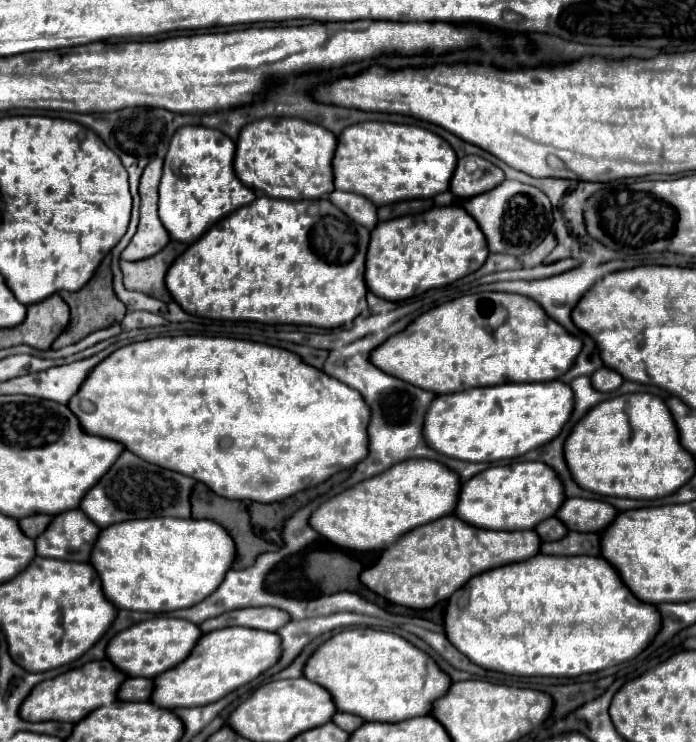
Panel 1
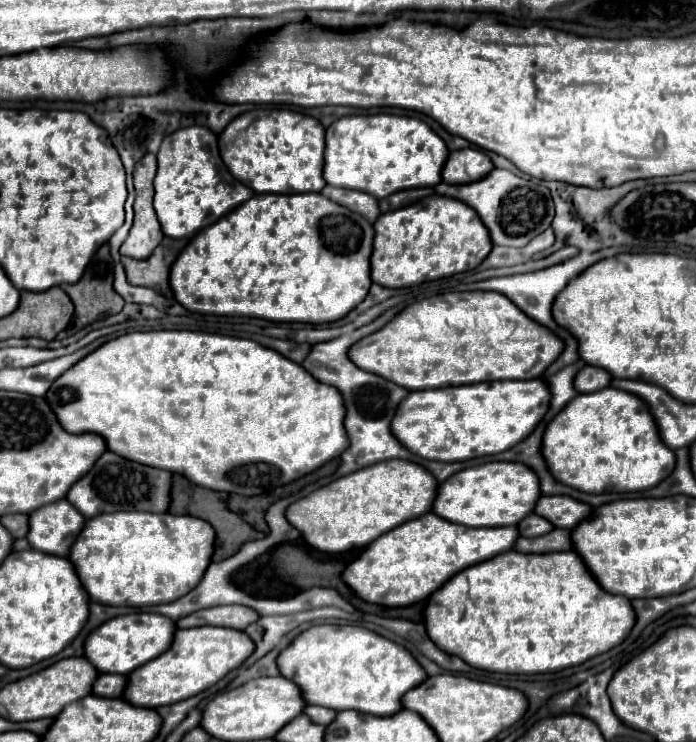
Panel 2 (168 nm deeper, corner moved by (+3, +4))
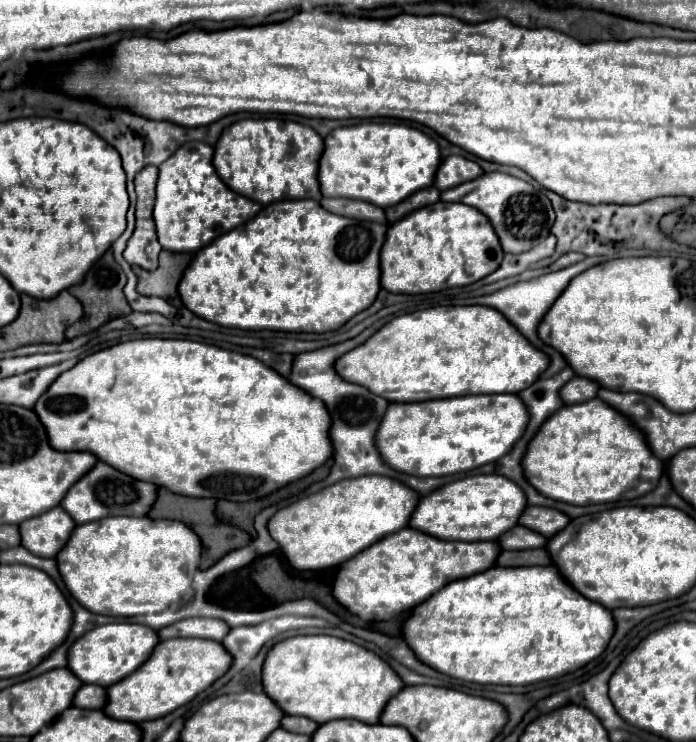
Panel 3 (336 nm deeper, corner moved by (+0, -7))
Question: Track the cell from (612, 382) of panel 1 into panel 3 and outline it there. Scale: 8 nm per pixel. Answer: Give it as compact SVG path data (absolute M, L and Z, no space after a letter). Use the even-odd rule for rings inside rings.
M574 376L572 380L568 380L560 388L560 400L564 404L578 404L578 402L586 402L586 400L596 398L596 392L598 392L598 386L592 380Z

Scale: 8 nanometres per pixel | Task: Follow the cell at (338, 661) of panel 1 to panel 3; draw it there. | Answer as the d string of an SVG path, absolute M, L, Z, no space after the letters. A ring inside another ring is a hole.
M292 636L270 648L262 664L262 686L264 692L292 716L306 716L318 724L336 720L336 718L354 718L366 724L378 724L384 704L396 694L404 684L398 674L374 652L334 636Z

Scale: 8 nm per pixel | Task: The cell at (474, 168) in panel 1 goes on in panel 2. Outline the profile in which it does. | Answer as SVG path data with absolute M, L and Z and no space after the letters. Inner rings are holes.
M469 147L449 153L441 177L449 185L467 185L479 181L481 177L485 177L485 173L491 173L493 169L495 167L485 153Z

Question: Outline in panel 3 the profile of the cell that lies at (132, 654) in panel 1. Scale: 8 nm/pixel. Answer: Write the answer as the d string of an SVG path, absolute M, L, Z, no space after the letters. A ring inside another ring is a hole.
M104 624L82 634L68 650L68 668L84 684L112 686L142 666L158 644L158 634L142 624Z

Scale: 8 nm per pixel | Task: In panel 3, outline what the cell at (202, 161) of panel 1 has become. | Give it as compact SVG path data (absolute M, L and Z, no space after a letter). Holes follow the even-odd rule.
M186 142L180 146L164 164L160 164L160 176L156 186L156 206L154 206L154 222L158 232L158 242L168 252L198 252L206 244L210 244L214 238L218 238L224 232L230 232L232 228L248 222L252 216L256 216L262 210L262 204L236 194L224 182L218 178L214 166L212 166L212 154L214 148L204 142Z

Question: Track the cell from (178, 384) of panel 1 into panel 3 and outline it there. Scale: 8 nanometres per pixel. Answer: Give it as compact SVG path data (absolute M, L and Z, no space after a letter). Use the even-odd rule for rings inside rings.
M138 338L128 340L104 350L98 350L86 358L82 358L76 366L72 366L68 372L62 372L48 392L44 392L44 398L36 402L34 412L40 416L40 422L44 428L48 428L48 440L52 440L54 448L60 450L78 450L78 452L92 452L98 456L98 460L112 464L112 468L144 482L152 482L156 486L164 486L174 494L182 496L194 496L194 498L224 498L232 502L248 502L262 496L272 494L274 490L308 476L314 468L322 466L332 456L332 444L328 440L328 428L330 428L330 416L326 412L326 406L316 400L314 396L308 396L294 384L290 384L284 376L274 372L272 368L264 366L260 360L252 356L244 356L238 352L222 350L218 346L192 342L192 340L162 340L162 338Z

